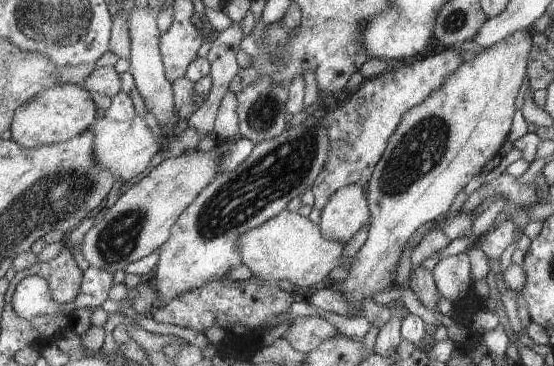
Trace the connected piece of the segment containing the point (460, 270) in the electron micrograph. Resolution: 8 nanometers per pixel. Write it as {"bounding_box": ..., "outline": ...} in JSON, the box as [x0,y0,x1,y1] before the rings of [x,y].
{"bounding_box":[434,253,471,302],"outline":[[[466,253],[444,258],[435,265],[434,275],[440,294],[456,302],[471,290],[471,262]]]}

